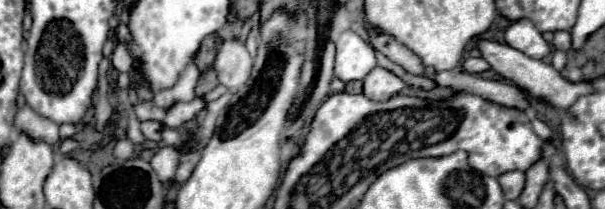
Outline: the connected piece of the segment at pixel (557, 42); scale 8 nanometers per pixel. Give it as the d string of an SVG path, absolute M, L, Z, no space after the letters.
M556 31L556 33L554 33L554 39L552 39L552 45L554 45L556 49L568 51L570 45L572 45L572 41L570 41L570 33L568 33L568 31Z

